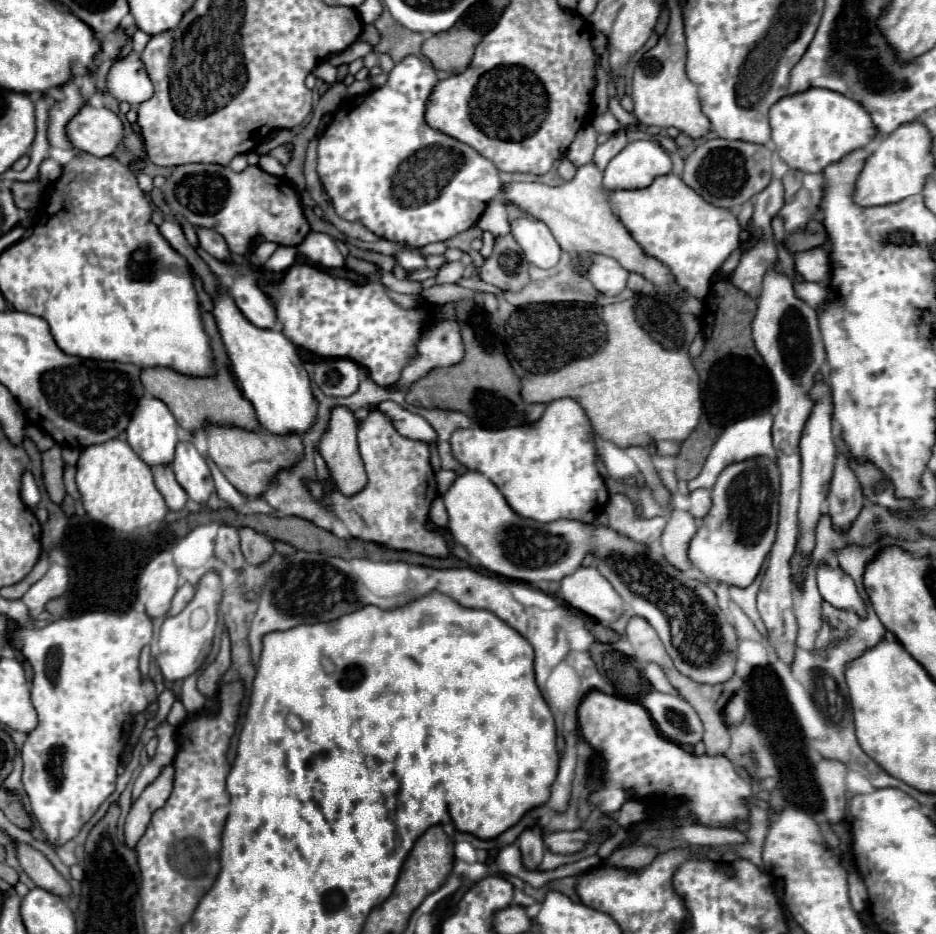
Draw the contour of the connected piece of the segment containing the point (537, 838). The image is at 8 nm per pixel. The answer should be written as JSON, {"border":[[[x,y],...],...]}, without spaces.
{"border":[[[529,828],[519,836],[519,850],[521,850],[521,860],[527,870],[537,870],[537,866],[543,860],[545,846],[541,840],[541,830],[539,828]]]}

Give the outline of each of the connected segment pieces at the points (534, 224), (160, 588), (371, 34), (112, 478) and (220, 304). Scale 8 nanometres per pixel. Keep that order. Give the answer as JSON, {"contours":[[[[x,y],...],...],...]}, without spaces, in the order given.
{"contours":[[[[523,216],[511,222],[511,234],[523,248],[525,258],[539,268],[553,268],[559,262],[561,248],[551,230],[535,218]]],[[[169,550],[159,552],[139,574],[137,590],[151,618],[165,616],[171,606],[171,598],[179,586],[179,570]]],[[[367,24],[367,26],[363,26],[363,32],[361,32],[359,40],[363,40],[363,42],[367,42],[367,44],[375,46],[375,44],[379,42],[379,32],[375,30],[375,26],[373,26],[373,24]]],[[[115,438],[85,448],[77,460],[75,480],[88,516],[113,530],[137,532],[161,522],[167,514],[165,500],[153,484],[151,468],[131,450],[125,440]]],[[[225,288],[213,298],[215,322],[227,348],[233,372],[243,388],[243,396],[253,404],[263,430],[271,434],[305,434],[317,420],[317,400],[311,390],[309,374],[297,354],[297,348],[277,330],[261,330],[253,326],[235,306]]]]}

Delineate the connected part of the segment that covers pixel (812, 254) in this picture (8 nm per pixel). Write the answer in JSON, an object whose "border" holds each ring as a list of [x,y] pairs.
{"border":[[[825,246],[811,248],[793,254],[795,270],[807,282],[827,282],[829,280],[829,250]]]}

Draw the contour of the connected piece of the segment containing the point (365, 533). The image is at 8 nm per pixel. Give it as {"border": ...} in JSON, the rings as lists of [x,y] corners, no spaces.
{"border":[[[371,410],[359,426],[359,452],[369,476],[365,490],[351,498],[333,490],[327,498],[323,494],[323,484],[315,482],[311,484],[313,496],[349,528],[353,538],[375,542],[389,550],[409,550],[425,556],[447,558],[449,546],[445,538],[425,526],[431,502],[439,494],[429,462],[429,446],[425,442],[403,438],[383,412]]]}

